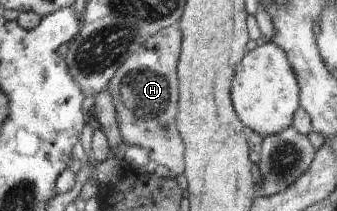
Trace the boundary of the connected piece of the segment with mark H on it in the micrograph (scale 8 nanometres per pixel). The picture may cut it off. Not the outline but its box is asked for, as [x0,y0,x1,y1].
[108,26,185,176]

